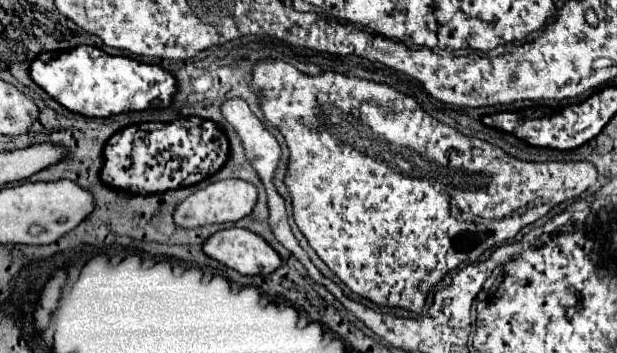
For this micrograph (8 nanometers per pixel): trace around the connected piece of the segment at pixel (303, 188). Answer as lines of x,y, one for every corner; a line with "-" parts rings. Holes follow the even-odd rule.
267,60
267,62
259,62
253,70
253,90
257,88
261,92
261,108
263,114
267,118
267,122
271,122
273,126
277,126
291,150
291,158
289,158
289,174
287,174
287,186
291,190
293,196
293,212
295,212
295,220
299,230
305,234
305,238
309,240
311,248
319,254
319,258
335,272
335,276
339,280
343,280
347,284
349,290
353,290
355,294
369,298
371,302
379,304
379,306
399,306
411,312
421,312
421,308
425,306
425,301
429,290
451,270
459,268
465,262
477,260
483,252
487,252
489,248
497,248
501,246
505,240
515,238
515,234
533,224
535,220
543,218
553,206
565,202
565,200
573,200
579,194
583,194
589,186
593,186
597,182
597,168
589,162
521,162
515,160
511,156
507,156
503,150
499,150
497,146
477,140
477,138
467,138
463,134
459,134
457,130
453,130
451,126
445,126
437,120
433,120
429,114
425,114
419,104
405,96
399,94
397,90
385,86
385,84
377,84
377,82
369,82
369,80
361,80
361,78
349,78
349,76
341,76
335,72
325,72
319,76
305,76
301,72
297,72
293,66
279,62
279,60
-
457,206
459,208
459,218
453,218
449,214
449,208

